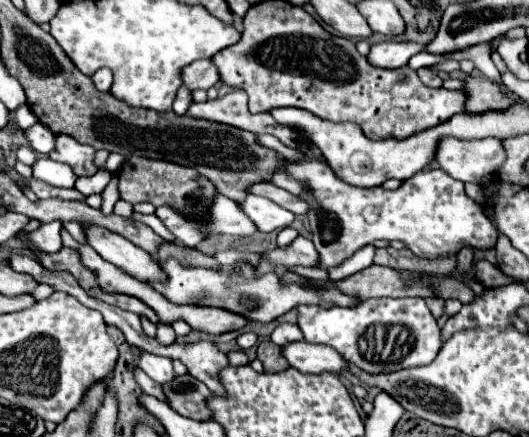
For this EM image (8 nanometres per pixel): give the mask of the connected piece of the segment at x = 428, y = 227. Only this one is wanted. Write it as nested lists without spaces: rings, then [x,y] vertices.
[[[306,157],[302,163],[288,163],[276,171],[270,183],[304,197],[310,203],[310,213],[318,217],[318,225],[314,225],[314,247],[320,257],[318,269],[336,267],[360,247],[378,239],[404,241],[414,255],[426,259],[456,255],[468,245],[474,249],[494,247],[498,239],[482,205],[464,193],[462,181],[456,181],[442,169],[420,171],[394,191],[382,187],[362,189],[336,177],[326,161]]]

